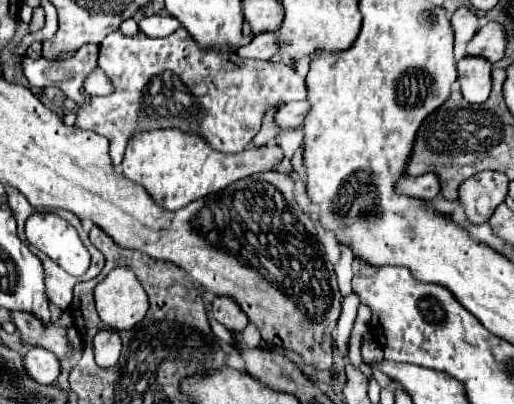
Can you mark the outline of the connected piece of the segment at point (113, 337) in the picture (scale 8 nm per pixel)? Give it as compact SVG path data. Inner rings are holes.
M99 330L97 336L93 336L93 354L95 354L95 362L103 368L115 366L121 354L121 338L117 334L117 330Z

